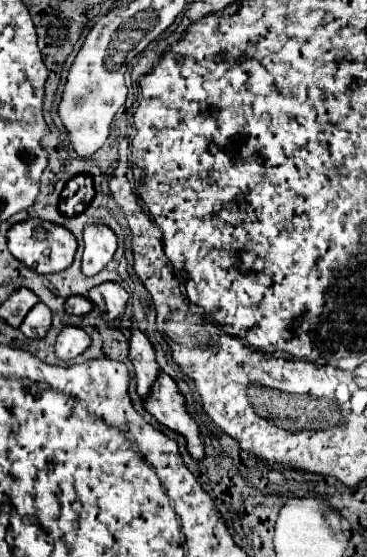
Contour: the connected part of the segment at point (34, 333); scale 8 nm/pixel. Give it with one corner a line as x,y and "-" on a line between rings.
37,303
37,305
27,313
27,317
23,319
23,323
21,323
19,329
21,329
29,339
41,339
41,337
47,335
49,325
51,325
51,311
47,309
47,305

